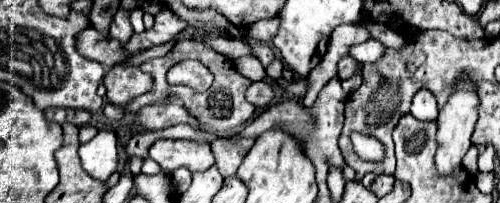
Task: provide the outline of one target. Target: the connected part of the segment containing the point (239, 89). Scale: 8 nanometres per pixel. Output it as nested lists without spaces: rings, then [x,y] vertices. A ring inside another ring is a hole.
[[[181,38],[181,40],[177,40],[177,44],[173,46],[173,50],[171,50],[167,56],[145,62],[145,64],[141,66],[141,70],[143,70],[143,72],[149,72],[149,74],[153,76],[153,92],[147,92],[147,94],[143,94],[143,96],[139,96],[139,98],[133,98],[133,100],[127,104],[129,112],[137,112],[137,110],[141,110],[145,104],[153,104],[153,102],[159,102],[159,100],[163,100],[163,98],[169,98],[169,96],[177,96],[177,98],[181,98],[181,100],[185,102],[187,112],[189,112],[191,116],[195,116],[195,118],[199,120],[199,124],[201,124],[207,132],[213,132],[213,134],[229,134],[231,130],[235,130],[235,128],[243,126],[245,122],[249,122],[249,120],[253,118],[253,114],[255,114],[255,106],[245,100],[245,90],[247,90],[247,86],[251,84],[251,80],[245,78],[245,76],[241,76],[241,74],[235,70],[233,62],[231,62],[229,58],[227,58],[227,64],[225,64],[225,56],[219,54],[219,52],[215,52],[215,50],[213,50],[209,44],[205,44],[203,40]],[[187,58],[201,60],[201,62],[213,72],[215,82],[213,82],[213,86],[211,86],[207,92],[193,92],[193,90],[187,88],[187,86],[171,86],[171,84],[167,82],[167,70],[169,70],[171,66],[175,66],[175,64],[187,60]]]

